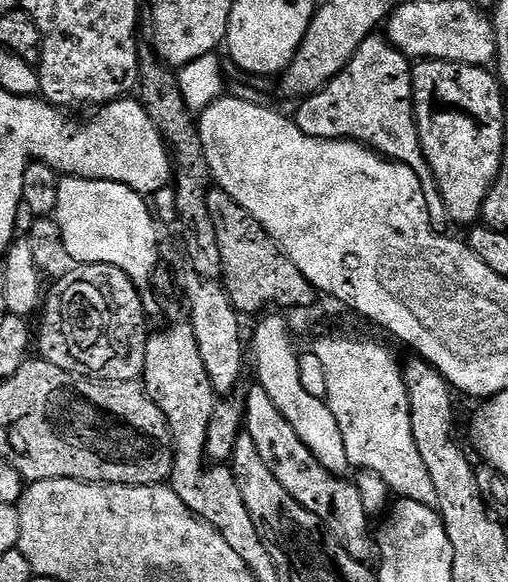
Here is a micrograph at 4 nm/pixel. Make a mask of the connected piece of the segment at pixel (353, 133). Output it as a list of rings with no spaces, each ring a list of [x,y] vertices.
[[[373,35],[367,37],[358,47],[354,59],[346,63],[346,67],[337,75],[329,85],[319,89],[310,97],[305,97],[294,112],[294,120],[298,128],[306,135],[317,137],[323,141],[358,141],[375,149],[381,157],[390,161],[401,161],[404,165],[410,165],[418,175],[424,192],[423,204],[426,206],[428,218],[432,220],[432,227],[437,231],[447,230],[450,222],[446,203],[442,203],[442,191],[438,191],[438,183],[434,179],[434,171],[430,171],[430,163],[424,158],[420,132],[416,126],[416,112],[412,106],[412,65],[409,58],[388,42],[387,36]]]

